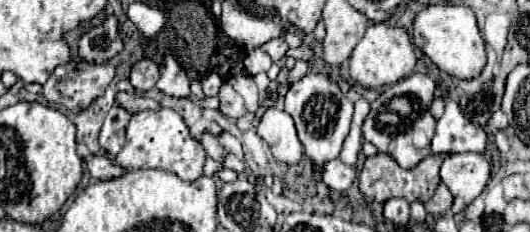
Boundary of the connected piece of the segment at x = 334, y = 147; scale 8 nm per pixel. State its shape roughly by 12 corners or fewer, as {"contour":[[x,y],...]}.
{"contour":[[324,73],[286,93],[312,163],[340,155],[354,105]]}

